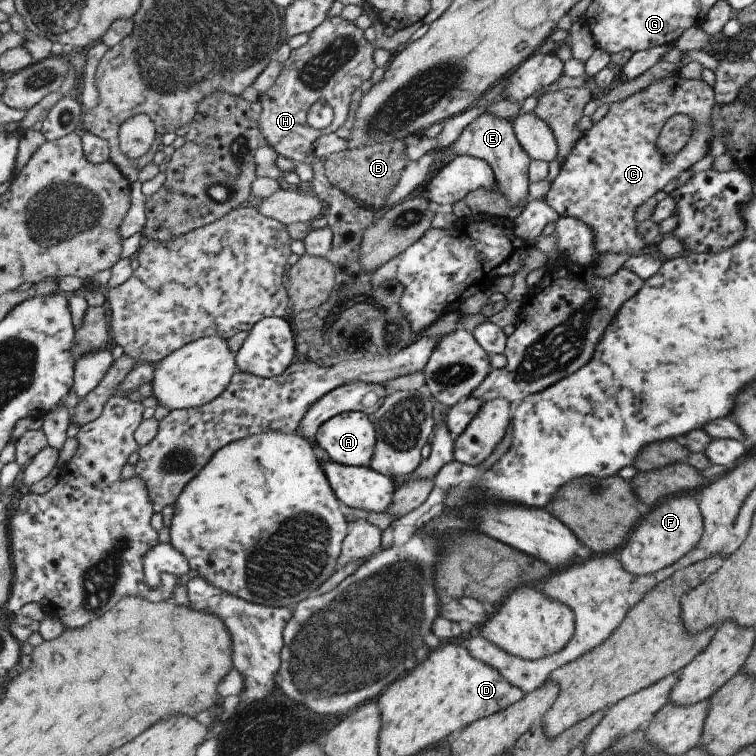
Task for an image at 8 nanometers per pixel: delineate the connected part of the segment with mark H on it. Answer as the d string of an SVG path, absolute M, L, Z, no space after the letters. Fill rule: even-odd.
M340 15L331 17L320 24L304 46L291 50L291 55L283 64L284 69L277 82L260 98L262 112L260 129L262 138L281 156L294 162L308 162L314 155L314 144L318 138L328 134L333 137L351 114L353 92L373 76L376 65L375 46L365 38L365 32L353 21ZM317 100L325 100L333 108L334 119L324 129L309 126L307 114Z

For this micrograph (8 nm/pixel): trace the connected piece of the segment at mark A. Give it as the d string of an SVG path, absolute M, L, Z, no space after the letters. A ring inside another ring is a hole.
M347 411L321 425L315 442L328 454L329 459L344 465L370 466L374 458L378 440L375 425L371 417L363 411Z

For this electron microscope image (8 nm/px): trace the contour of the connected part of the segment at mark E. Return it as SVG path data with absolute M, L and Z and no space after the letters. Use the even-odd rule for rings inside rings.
M489 111L481 113L473 119L462 131L455 142L450 144L450 152L457 155L469 155L486 160L496 174L499 190L503 191L514 205L525 205L529 200L531 156L519 142L514 129L514 120L498 117Z

